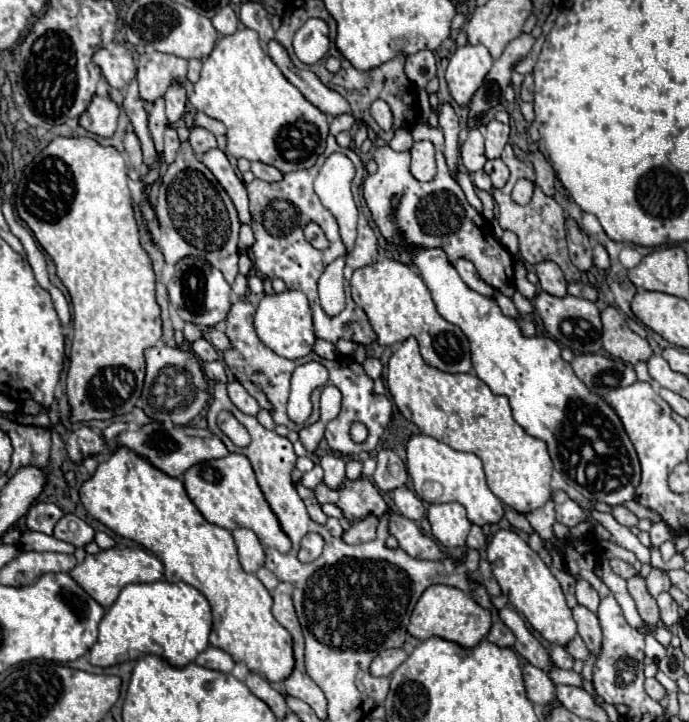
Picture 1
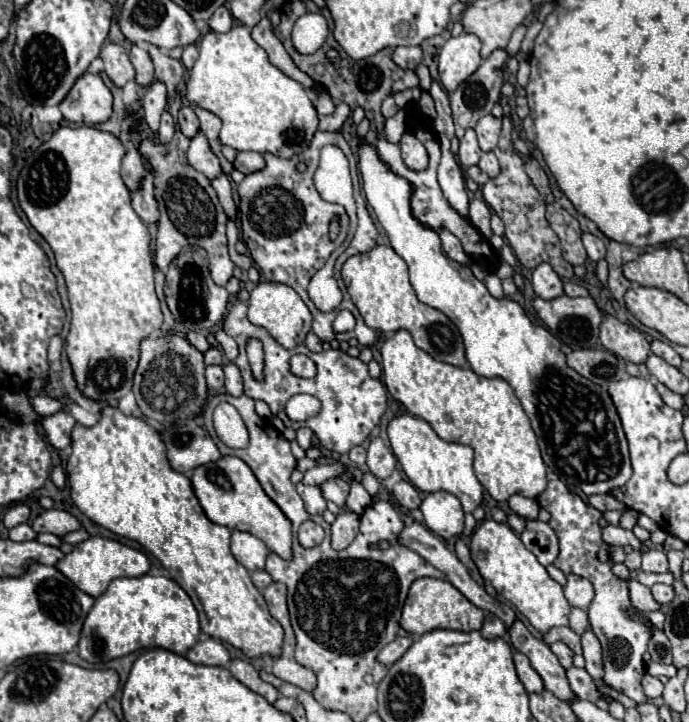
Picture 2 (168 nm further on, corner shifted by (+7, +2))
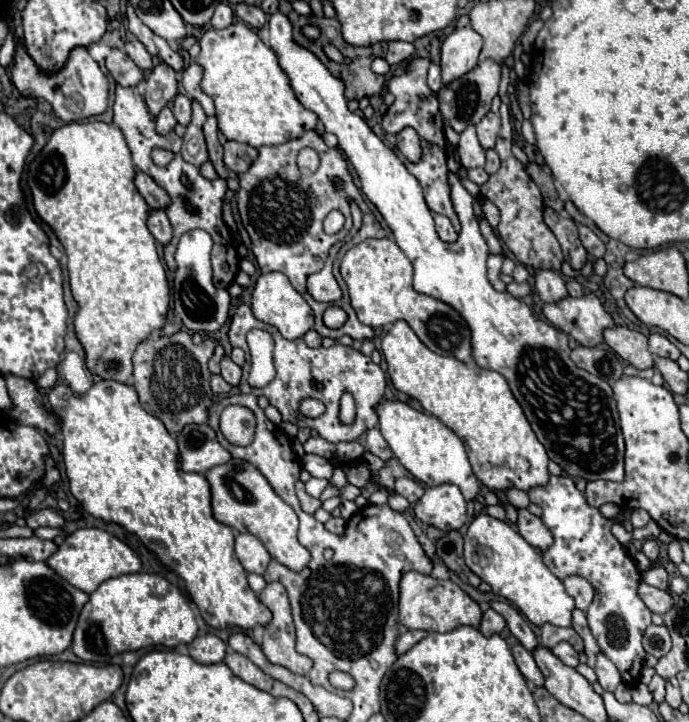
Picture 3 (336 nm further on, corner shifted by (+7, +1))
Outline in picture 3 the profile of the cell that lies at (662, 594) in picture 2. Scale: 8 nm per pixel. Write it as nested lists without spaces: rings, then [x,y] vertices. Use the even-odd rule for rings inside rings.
[[[654,567],[650,571],[644,573],[644,583],[652,585],[652,587],[658,587],[666,593],[670,593],[670,587],[668,587],[668,573],[664,571],[664,567]]]

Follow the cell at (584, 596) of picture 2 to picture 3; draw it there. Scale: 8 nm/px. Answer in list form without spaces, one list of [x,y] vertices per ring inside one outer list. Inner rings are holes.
[[[578,575],[566,577],[564,587],[566,587],[566,593],[576,601],[576,609],[586,611],[594,599],[594,587],[584,577],[578,577]]]

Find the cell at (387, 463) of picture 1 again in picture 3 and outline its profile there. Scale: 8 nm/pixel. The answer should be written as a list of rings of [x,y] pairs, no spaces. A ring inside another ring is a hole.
[[[374,427],[374,429],[370,429],[368,431],[368,435],[366,435],[366,449],[372,453],[372,455],[376,455],[376,457],[380,457],[382,461],[390,461],[392,459],[392,449],[388,447],[388,443],[386,443],[386,439],[382,437],[382,433]]]

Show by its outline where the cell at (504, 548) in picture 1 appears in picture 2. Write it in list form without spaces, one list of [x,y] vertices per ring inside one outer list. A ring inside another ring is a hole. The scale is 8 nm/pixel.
[[[492,518],[482,520],[470,538],[470,554],[480,576],[492,582],[498,596],[514,604],[538,632],[546,634],[554,626],[568,626],[570,604],[564,598],[562,586],[548,576],[546,568],[522,544],[508,524],[496,522]]]

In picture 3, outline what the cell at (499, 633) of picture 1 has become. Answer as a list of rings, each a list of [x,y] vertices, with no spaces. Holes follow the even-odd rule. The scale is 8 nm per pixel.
[[[488,609],[488,611],[484,613],[482,623],[480,623],[480,631],[482,631],[484,637],[492,637],[492,635],[496,635],[496,633],[500,633],[504,627],[506,627],[504,617],[498,615],[494,609]]]

